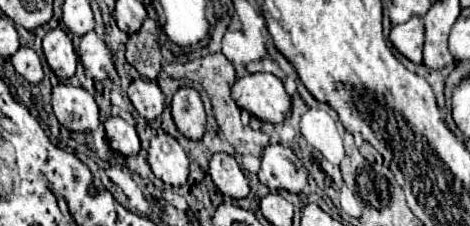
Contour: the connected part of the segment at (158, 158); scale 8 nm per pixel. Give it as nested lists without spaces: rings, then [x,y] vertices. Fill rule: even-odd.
[[[158,131],[158,135],[150,141],[148,165],[152,167],[152,173],[168,185],[184,185],[190,173],[188,155],[180,143],[164,131]]]

